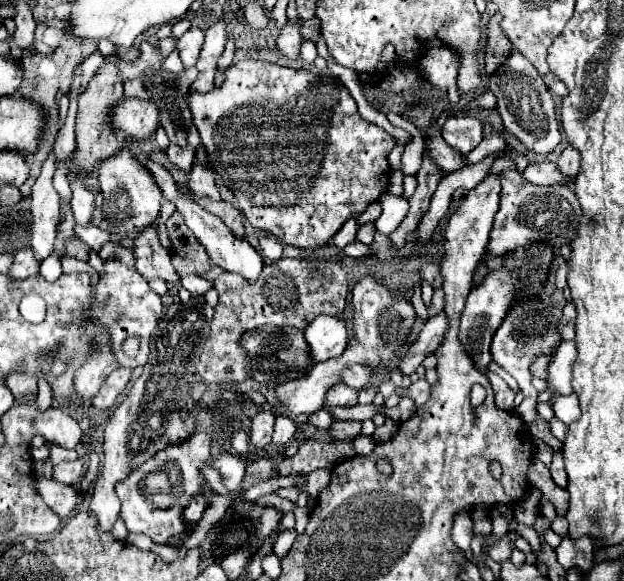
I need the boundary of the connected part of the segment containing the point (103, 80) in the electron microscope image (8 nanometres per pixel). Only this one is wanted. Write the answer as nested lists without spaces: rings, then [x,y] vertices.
[[[129,47],[129,49],[117,49],[119,51],[119,59],[117,61],[107,61],[101,65],[101,69],[93,75],[87,91],[79,97],[79,113],[77,113],[77,153],[75,153],[75,161],[69,165],[69,169],[79,169],[79,171],[91,171],[101,159],[111,157],[115,151],[121,147],[121,139],[117,139],[117,135],[113,135],[113,131],[109,131],[109,123],[105,123],[105,115],[109,115],[109,107],[113,107],[113,103],[119,103],[123,99],[123,83],[119,79],[119,71],[117,65],[123,61],[135,61],[139,55],[139,49]]]

